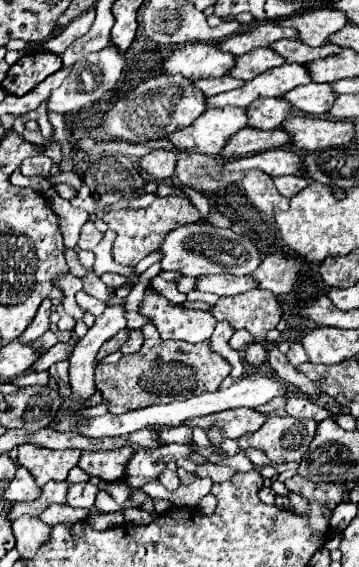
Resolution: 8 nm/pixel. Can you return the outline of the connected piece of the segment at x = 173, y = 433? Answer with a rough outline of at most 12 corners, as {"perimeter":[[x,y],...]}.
{"perimeter":[[186,426],[162,428],[162,444],[192,442],[192,432]]}

